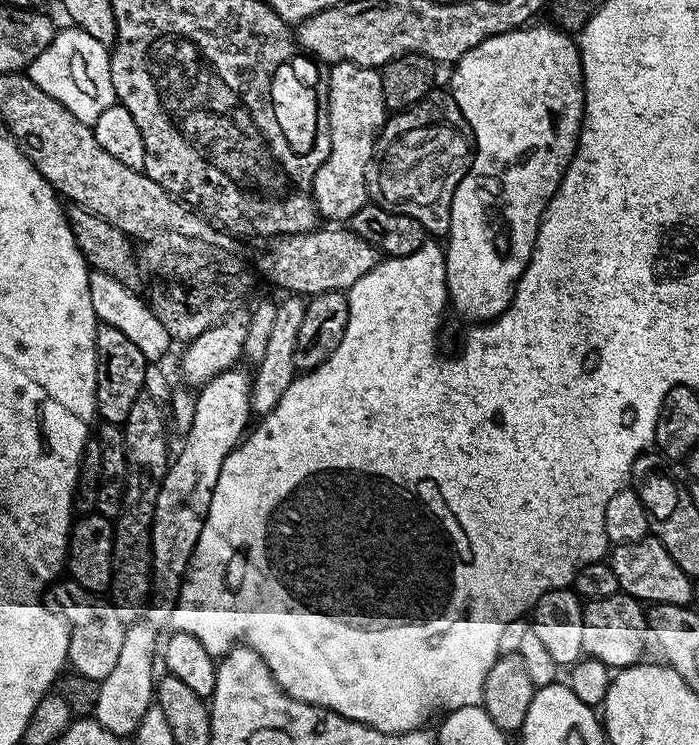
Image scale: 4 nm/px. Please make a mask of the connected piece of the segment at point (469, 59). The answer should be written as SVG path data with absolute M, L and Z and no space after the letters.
M540 23L486 38L451 69L450 91L470 126L474 151L468 172L454 190L444 281L451 311L472 320L468 322L491 322L512 305L512 293L536 245L540 220L552 195L560 189L560 179L576 153L580 125L584 123L584 75L577 41L551 23Z

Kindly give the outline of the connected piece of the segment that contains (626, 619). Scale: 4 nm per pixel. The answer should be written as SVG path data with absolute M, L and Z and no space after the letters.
M617 594L601 600L590 600L584 604L582 622L584 656L593 656L608 668L619 670L641 663L644 639L649 639L649 636L650 629L645 609L641 601L634 599L633 596Z

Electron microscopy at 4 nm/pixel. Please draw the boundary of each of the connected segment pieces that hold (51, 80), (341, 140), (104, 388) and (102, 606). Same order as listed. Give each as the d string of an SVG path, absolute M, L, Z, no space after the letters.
M68 26L68 29L57 31L55 38L32 59L32 63L26 69L26 75L38 85L43 92L50 94L74 118L78 118L86 125L93 125L109 106L117 103L112 85L112 62L109 49L98 38L90 38L81 28Z
M350 62L333 64L327 69L328 81L328 117L332 133L330 134L330 154L326 162L314 174L312 179L312 196L316 200L316 211L328 222L351 221L358 210L362 210L364 204L369 203L368 198L368 167L372 161L372 155L376 149L376 139L380 137L380 131L384 129L386 119L386 107L383 96L383 78L381 73L374 68L363 68Z
M101 323L96 329L94 349L94 375L96 377L96 411L99 419L107 424L123 425L126 414L145 391L144 379L150 362L130 339L114 326Z
M60 578L49 584L42 599L52 613L61 616L68 624L68 664L72 668L71 671L77 676L85 676L91 680L104 680L106 674L110 674L110 670L114 670L121 655L122 642L126 638L125 617L121 616L111 599L78 586L78 582L74 582L70 578Z

